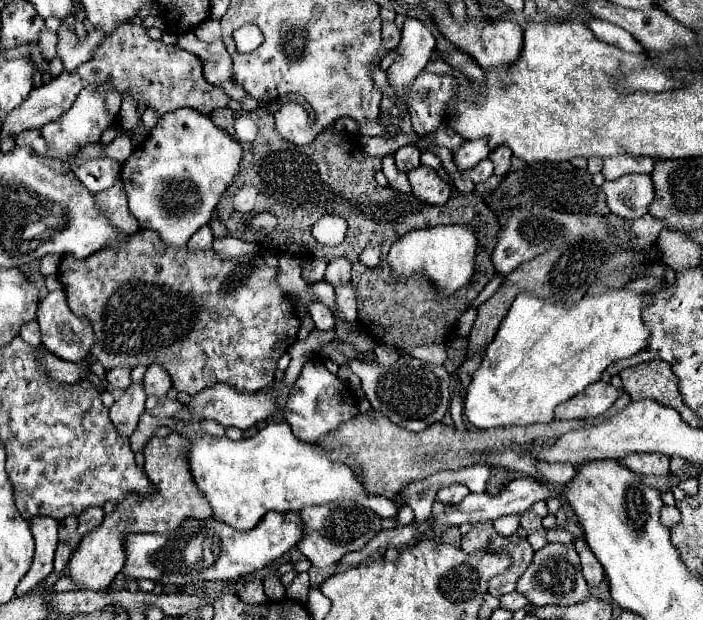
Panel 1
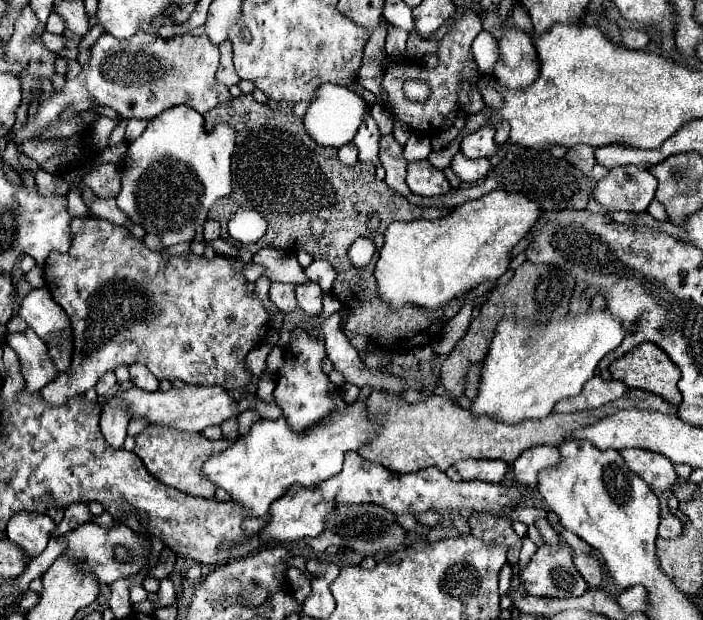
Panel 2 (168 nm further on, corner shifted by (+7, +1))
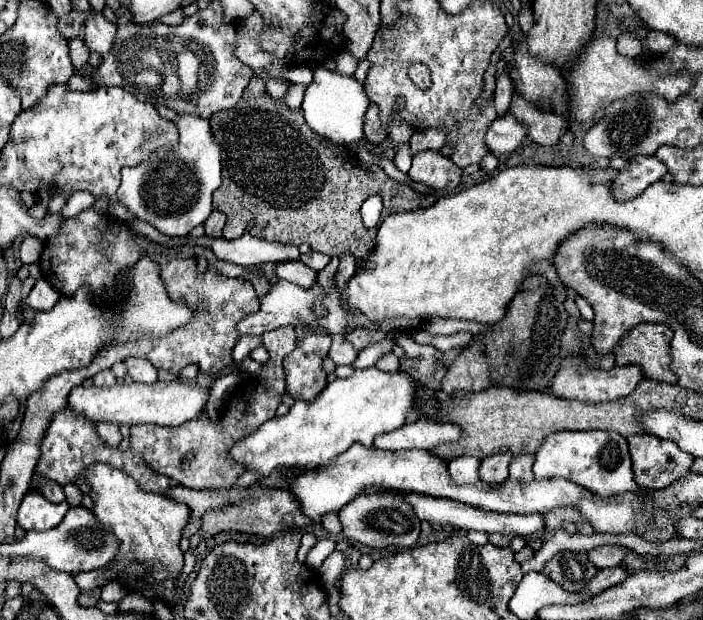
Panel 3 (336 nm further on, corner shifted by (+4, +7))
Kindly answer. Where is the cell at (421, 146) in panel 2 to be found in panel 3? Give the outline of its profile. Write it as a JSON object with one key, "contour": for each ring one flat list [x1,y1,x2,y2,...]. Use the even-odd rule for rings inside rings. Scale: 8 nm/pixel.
{"contour":[[403,143,403,145,397,145,397,155,393,159,393,163,397,165,399,171,407,173,409,167,411,167,411,149,409,149,409,143]]}

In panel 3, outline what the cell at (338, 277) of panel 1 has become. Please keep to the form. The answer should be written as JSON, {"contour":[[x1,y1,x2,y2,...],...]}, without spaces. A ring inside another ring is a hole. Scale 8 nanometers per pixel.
{"contour":[[311,251,311,253,307,253,307,255,301,255,301,263,305,263,307,267,311,267,311,269,315,269,315,271,325,269,325,267,329,265,329,261,331,261,329,255,315,253,315,251]]}

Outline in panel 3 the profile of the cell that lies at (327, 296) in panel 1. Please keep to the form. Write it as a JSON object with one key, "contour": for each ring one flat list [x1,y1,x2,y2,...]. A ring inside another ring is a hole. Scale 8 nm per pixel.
{"contour":[[247,233,237,241,227,241,223,237,211,239,211,251,217,255,217,259,231,261,235,265,277,265,287,261,299,261,301,257,299,249,293,245,261,241]]}

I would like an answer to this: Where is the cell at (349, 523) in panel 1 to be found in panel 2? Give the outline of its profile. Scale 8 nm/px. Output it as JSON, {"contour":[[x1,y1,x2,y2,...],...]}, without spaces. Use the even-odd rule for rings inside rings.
{"contour":[[340,505,328,515,326,529,318,537,308,539,308,543,314,551,324,551,330,545,338,545,342,549,352,549,352,551,358,551,358,553,374,555,378,551,396,551,402,545,404,539,406,539,406,529,400,527,396,523,396,515,392,515,384,507,376,507,376,505]]}

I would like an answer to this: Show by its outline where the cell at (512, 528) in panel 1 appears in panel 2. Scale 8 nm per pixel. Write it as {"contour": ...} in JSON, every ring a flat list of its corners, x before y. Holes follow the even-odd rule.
{"contour":[[518,507,518,509,510,509,508,517,512,521,522,521,526,525,534,525,536,519,546,517,546,511,544,509,536,509,536,507]]}

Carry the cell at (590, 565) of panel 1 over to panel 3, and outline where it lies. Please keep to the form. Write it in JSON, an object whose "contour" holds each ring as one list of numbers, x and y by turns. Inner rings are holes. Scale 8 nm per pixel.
{"contour":[[603,545,603,547,595,547,589,551,589,559,597,569,617,567,621,565,623,557,625,557,625,549,619,545]]}

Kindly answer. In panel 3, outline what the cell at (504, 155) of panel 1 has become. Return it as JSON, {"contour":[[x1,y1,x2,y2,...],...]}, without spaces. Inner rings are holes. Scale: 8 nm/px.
{"contour":[[503,73,497,79,497,89,493,95,493,105,497,111,497,117,503,117,509,111,509,103,511,103,511,95,513,95,513,83,509,79,507,73]]}

